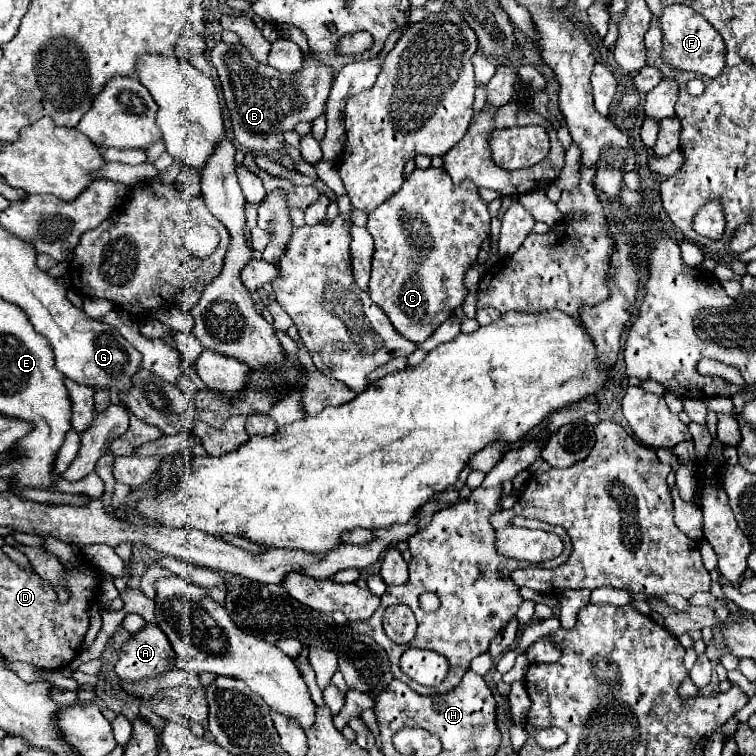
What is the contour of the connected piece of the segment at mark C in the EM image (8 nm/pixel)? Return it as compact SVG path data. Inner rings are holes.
M414 169L404 177L398 193L368 213L366 229L374 239L370 297L402 337L420 345L454 313L456 307L464 303L468 293L464 287L464 275L476 263L482 241L490 237L488 203L480 199L478 187L470 179L454 185L444 169Z

